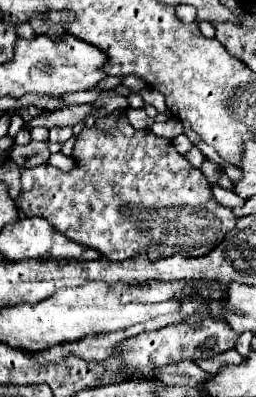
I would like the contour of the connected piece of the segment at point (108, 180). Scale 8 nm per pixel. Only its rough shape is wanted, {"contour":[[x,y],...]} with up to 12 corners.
{"contour":[[126,118],[16,206],[108,260],[206,256],[234,228],[174,144]]}

